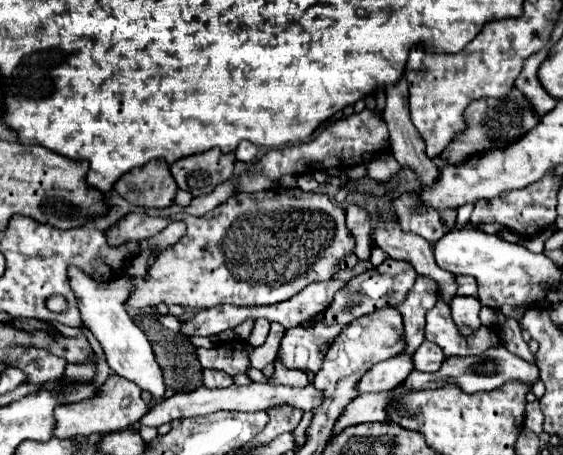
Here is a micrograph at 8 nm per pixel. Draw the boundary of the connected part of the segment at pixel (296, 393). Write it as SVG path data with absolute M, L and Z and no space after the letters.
M252 382L250 386L230 386L230 388L220 388L220 390L208 390L198 388L196 392L188 394L174 394L166 398L160 404L154 404L142 420L138 420L140 426L160 426L166 422L172 422L176 418L186 418L186 416L202 416L202 414L212 414L218 410L242 410L242 412L256 412L256 410L268 410L278 404L290 404L292 408L298 410L314 410L318 404L322 404L322 392L314 388L312 384L304 388L294 388L294 386L272 386L272 384L256 384Z

